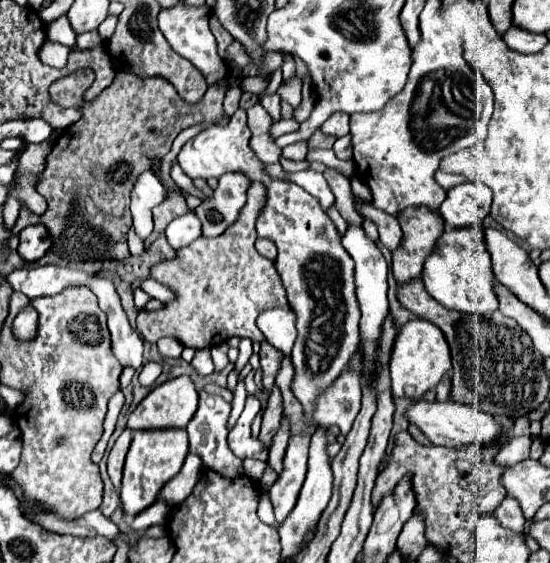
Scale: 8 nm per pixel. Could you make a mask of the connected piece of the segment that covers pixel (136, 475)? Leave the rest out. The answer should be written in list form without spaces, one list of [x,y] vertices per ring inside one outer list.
[[[159,428],[159,430],[135,430],[133,442],[125,458],[123,486],[121,486],[121,508],[125,514],[135,516],[157,500],[157,492],[163,484],[177,476],[185,456],[189,452],[189,440],[185,428]]]

